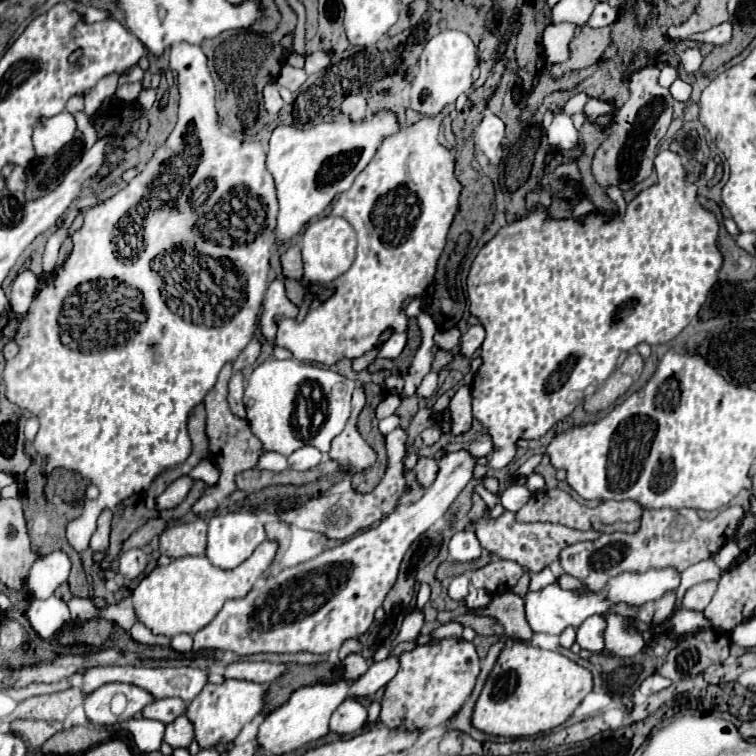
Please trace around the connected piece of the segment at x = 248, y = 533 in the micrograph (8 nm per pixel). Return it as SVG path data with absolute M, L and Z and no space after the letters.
M255 512L215 514L209 520L205 556L217 568L237 568L267 538Z

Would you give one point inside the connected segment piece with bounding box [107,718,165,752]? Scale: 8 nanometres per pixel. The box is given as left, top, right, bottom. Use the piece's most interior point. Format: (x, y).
(148, 734)

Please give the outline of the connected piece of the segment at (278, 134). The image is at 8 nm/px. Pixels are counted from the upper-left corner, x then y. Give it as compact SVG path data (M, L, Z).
M381 110L381 112L373 114L371 118L357 122L357 124L353 124L349 120L341 120L341 122L317 124L307 130L297 130L295 126L275 126L271 132L271 138L269 138L269 150L267 150L267 160L265 160L267 170L271 172L271 176L275 180L275 190L277 190L277 200L279 200L275 248L285 244L293 236L297 236L309 224L311 218L319 216L333 202L335 196L345 192L353 184L357 174L371 162L377 148L381 146L381 140L395 134L397 130L399 130L397 116L389 110Z

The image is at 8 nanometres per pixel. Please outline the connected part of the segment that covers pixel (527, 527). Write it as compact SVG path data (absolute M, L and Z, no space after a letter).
M503 512L499 518L487 518L481 516L479 520L469 522L467 526L463 526L465 530L471 530L477 534L481 546L489 552L495 554L503 560L513 560L517 564L521 564L523 568L527 568L529 572L541 572L545 566L549 566L551 562L559 560L559 552L575 542L583 542L583 540L593 540L599 534L595 530L589 532L581 532L581 530L573 530L561 524L523 524L515 520L513 512Z

